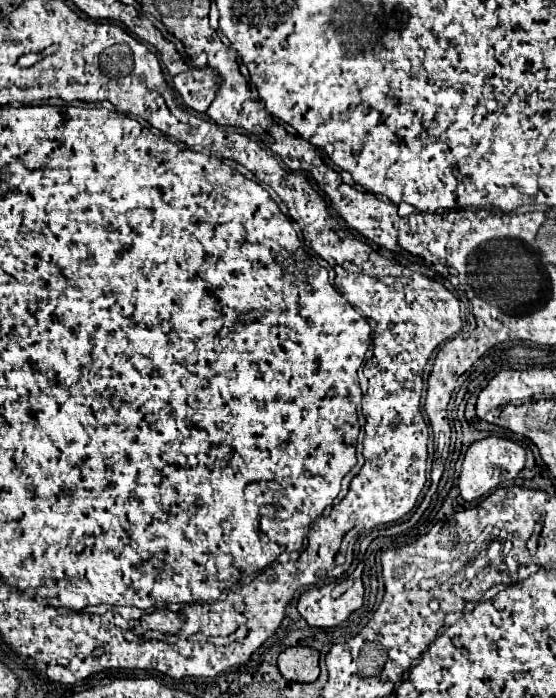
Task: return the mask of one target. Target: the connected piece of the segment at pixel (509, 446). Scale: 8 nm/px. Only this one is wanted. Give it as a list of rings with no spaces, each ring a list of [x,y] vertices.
[[[485,437],[481,441],[471,443],[469,449],[467,449],[467,453],[465,453],[461,475],[459,475],[461,497],[465,501],[481,499],[489,491],[493,491],[501,481],[513,479],[523,469],[523,465],[525,465],[525,449],[521,445],[509,441],[509,439],[503,439],[503,437]]]

